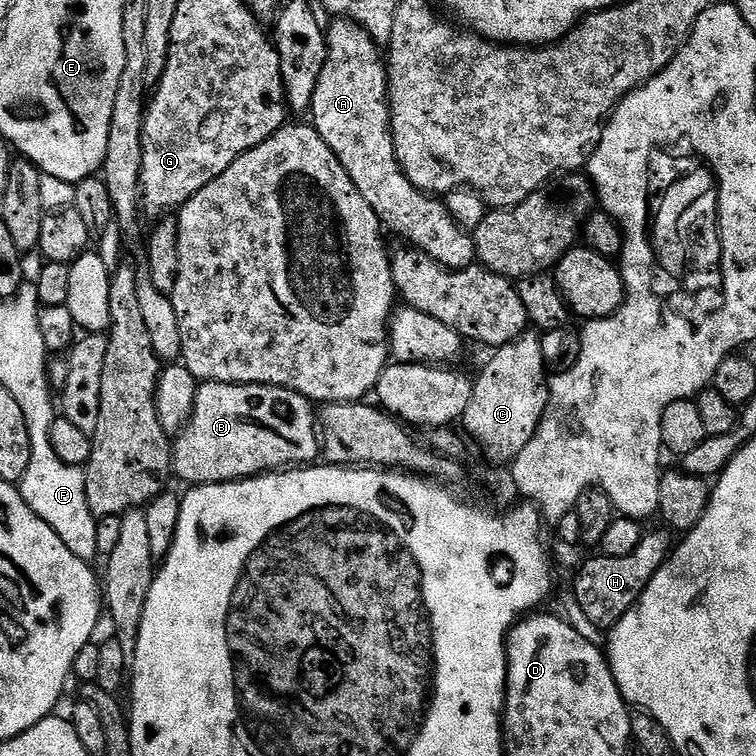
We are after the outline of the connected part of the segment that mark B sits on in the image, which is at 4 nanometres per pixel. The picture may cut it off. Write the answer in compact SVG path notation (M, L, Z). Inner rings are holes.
M204 382L200 384L200 389L194 402L192 411L192 421L185 426L183 432L175 437L172 450L172 470L175 479L185 480L185 485L199 486L201 484L222 484L229 480L247 480L249 476L262 476L265 472L275 472L277 470L288 470L293 466L308 466L313 463L312 459L320 456L320 438L316 426L317 409L313 401L307 400L302 394L294 390L286 390L278 386L269 384L214 384Z

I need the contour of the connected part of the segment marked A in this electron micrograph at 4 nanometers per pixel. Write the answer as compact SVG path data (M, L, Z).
M336 18L331 23L332 28L330 24L326 32L326 62L322 66L322 74L318 78L310 109L311 127L316 129L322 142L330 146L338 162L342 162L342 170L350 174L350 182L358 186L358 194L362 194L362 198L370 202L374 214L389 233L392 231L394 235L401 236L405 245L424 252L450 272L461 272L464 268L473 267L477 259L471 235L450 218L450 210L444 205L443 199L418 190L410 182L410 178L406 178L400 159L396 157L392 137L392 115L388 110L388 69L381 45L372 40L370 34L366 34L366 30L362 30L362 26L358 26L352 20Z

